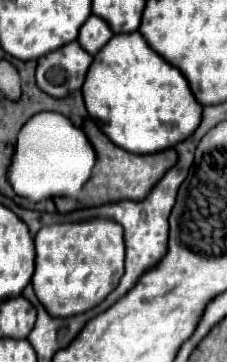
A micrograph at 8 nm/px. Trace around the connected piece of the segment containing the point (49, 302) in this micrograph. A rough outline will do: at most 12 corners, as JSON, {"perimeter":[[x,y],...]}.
{"perimeter":[[107,219],[41,227],[31,285],[53,317],[101,303],[124,273]]}

